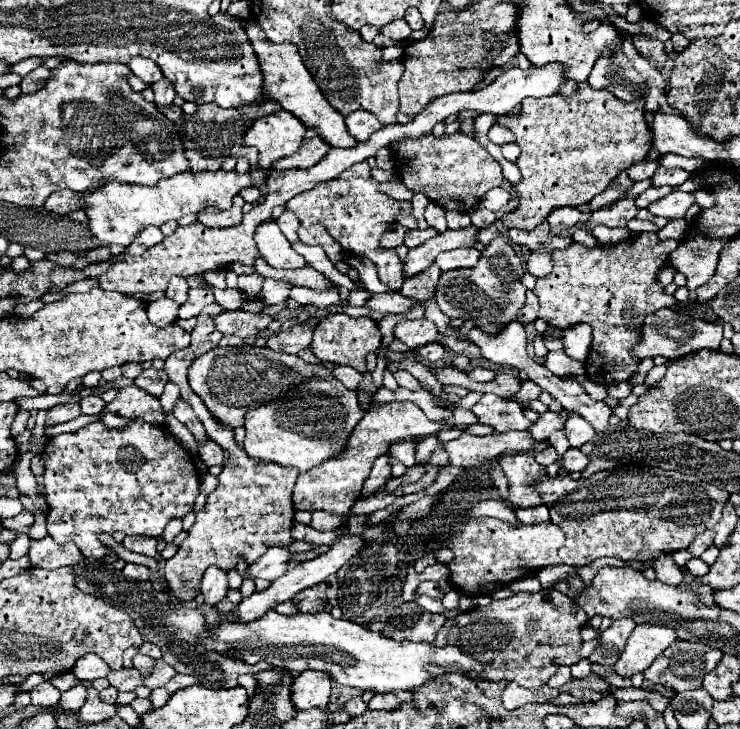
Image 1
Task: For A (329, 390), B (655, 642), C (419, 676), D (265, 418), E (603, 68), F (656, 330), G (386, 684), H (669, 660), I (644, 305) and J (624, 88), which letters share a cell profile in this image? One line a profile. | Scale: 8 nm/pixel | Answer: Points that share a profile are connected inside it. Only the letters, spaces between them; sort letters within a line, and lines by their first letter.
A D
B
C G
E J
F
H
I

